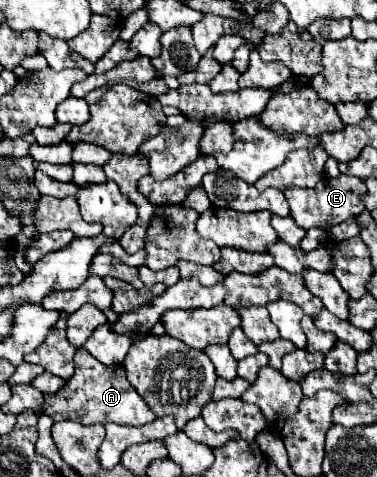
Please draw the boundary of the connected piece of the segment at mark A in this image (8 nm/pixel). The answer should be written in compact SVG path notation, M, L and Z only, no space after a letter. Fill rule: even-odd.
M81 348L75 354L73 378L69 382L65 382L65 386L59 392L45 396L41 414L51 416L55 422L59 422L59 420L75 420L81 424L115 422L115 424L129 424L129 426L143 426L157 418L151 412L151 408L145 406L143 398L139 398L137 390L129 384L123 366L119 366L119 364L103 366L101 362L97 362L91 354L87 354Z

